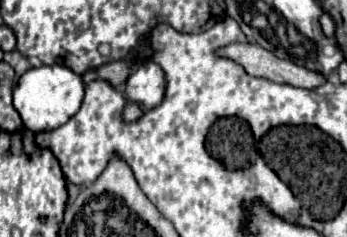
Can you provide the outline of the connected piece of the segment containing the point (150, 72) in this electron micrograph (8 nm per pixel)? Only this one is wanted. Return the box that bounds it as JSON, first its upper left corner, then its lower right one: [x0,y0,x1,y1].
[124,62,166,112]

